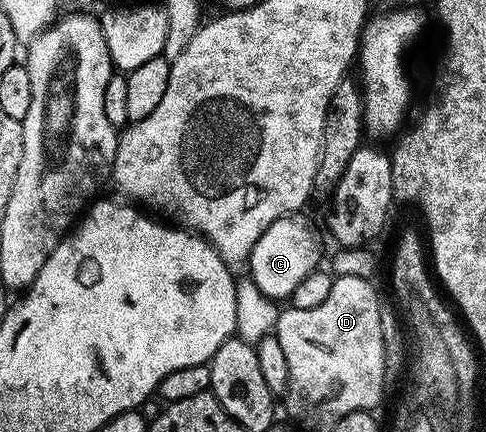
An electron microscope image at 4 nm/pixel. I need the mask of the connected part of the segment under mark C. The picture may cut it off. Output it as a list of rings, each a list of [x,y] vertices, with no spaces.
[[[297,212],[274,220],[274,224],[270,224],[266,232],[262,232],[258,244],[254,244],[246,269],[249,270],[247,273],[252,282],[263,292],[265,298],[291,299],[294,288],[298,288],[298,284],[302,284],[302,280],[306,280],[310,272],[321,269],[320,253],[324,250],[324,242],[320,239],[315,224],[306,215],[307,213]]]

